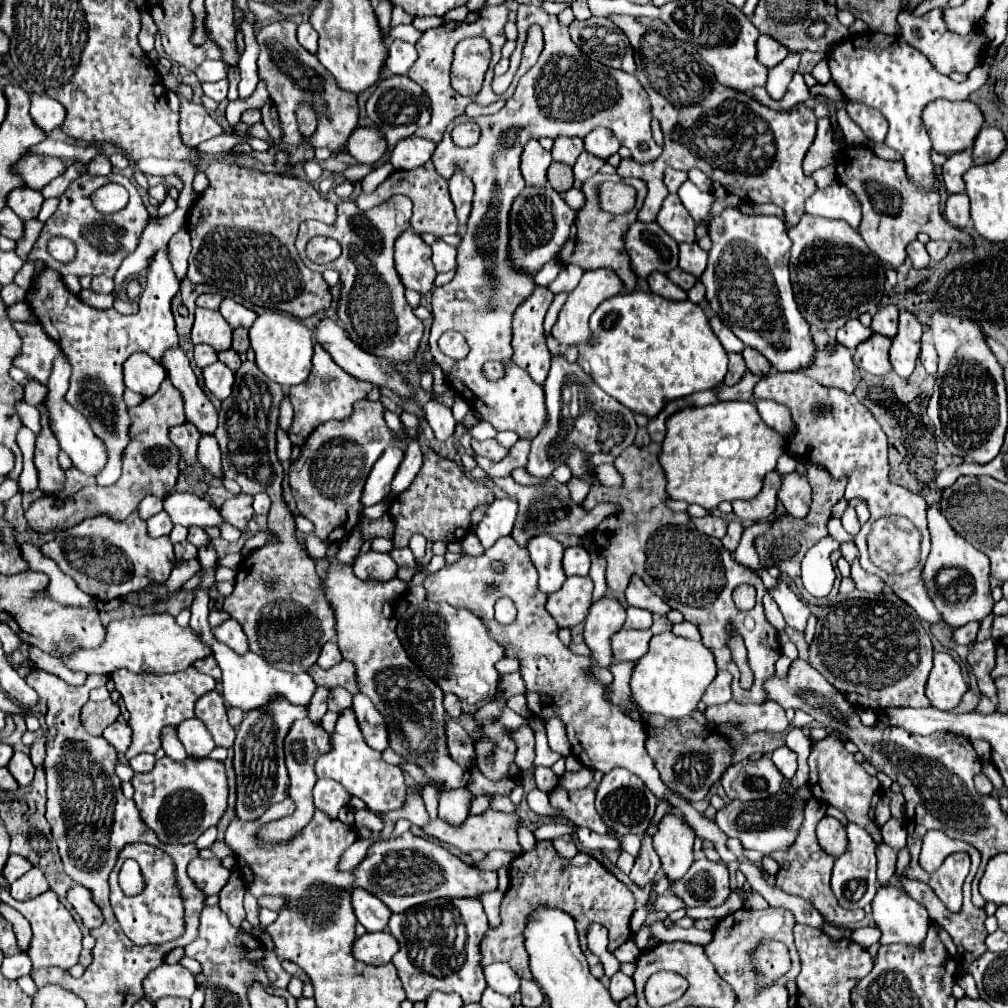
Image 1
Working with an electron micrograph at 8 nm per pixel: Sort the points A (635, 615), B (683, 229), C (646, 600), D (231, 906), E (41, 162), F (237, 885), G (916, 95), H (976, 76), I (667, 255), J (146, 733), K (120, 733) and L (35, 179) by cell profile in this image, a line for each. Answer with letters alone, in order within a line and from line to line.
A
B
C
D F
E L
G H
I
J
K

